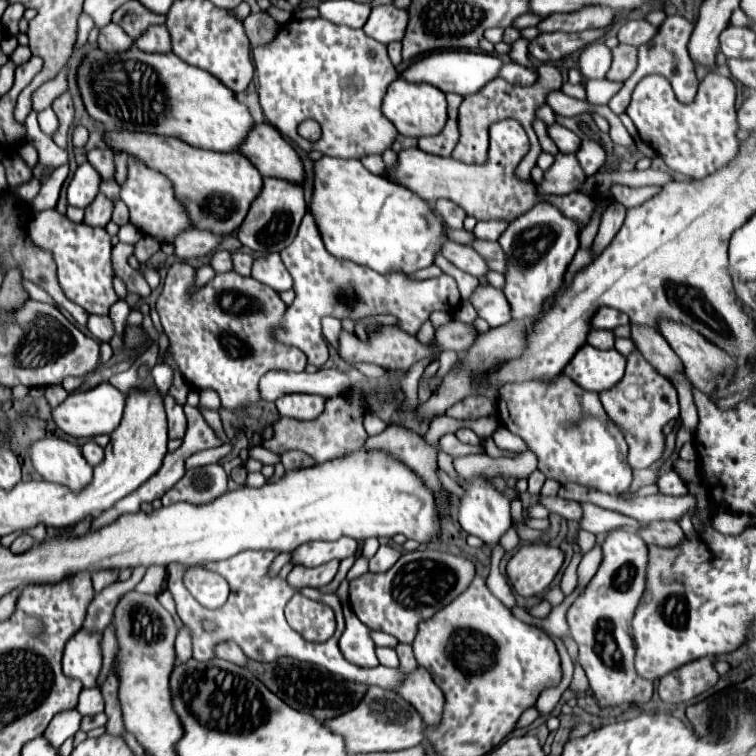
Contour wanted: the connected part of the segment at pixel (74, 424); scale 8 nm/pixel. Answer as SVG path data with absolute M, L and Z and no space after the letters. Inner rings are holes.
M99 383L89 391L71 393L57 409L53 409L53 419L59 429L63 429L67 435L73 435L73 437L95 437L101 433L109 435L123 419L125 399L127 399L127 393L121 393L111 383Z

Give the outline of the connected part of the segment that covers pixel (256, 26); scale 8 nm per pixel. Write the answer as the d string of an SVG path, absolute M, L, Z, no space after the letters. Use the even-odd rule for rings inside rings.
M249 13L245 17L243 25L251 45L269 43L275 37L277 29L279 29L279 25L273 21L273 17L269 13Z

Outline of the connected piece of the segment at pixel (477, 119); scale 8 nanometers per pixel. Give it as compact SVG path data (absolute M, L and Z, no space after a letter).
M543 63L539 67L539 79L529 85L529 87L519 87L519 85L513 85L513 83L507 83L505 79L493 79L491 83L487 83L487 87L483 87L479 93L475 95L467 95L459 107L459 131L461 131L461 139L453 151L453 157L457 161L463 161L463 163L471 163L471 165L483 165L487 161L487 151L489 151L489 125L495 123L495 121L501 121L501 119L509 119L509 117L515 117L515 119L523 119L523 127L529 129L529 141L531 141L531 151L521 159L517 169L515 169L515 175L521 179L521 181L529 181L531 179L531 169L535 167L537 163L537 157L541 153L541 145L537 141L537 135L533 131L533 121L537 119L537 109L541 105L547 105L547 95L551 91L559 91L563 85L561 81L561 73L553 67L553 65L547 65Z

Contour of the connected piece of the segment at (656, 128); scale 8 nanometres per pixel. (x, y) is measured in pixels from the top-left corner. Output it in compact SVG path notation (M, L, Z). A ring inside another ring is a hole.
M709 71L705 79L699 83L699 93L695 101L689 105L677 101L669 81L663 79L661 75L645 77L641 83L637 83L633 91L631 103L627 107L627 115L633 119L641 139L661 155L661 159L669 165L669 169L679 171L691 179L703 179L723 167L729 167L731 161L735 161L735 157L739 155L741 141L737 139L739 123L737 123L737 109L735 109L735 85L731 79L715 75L713 71Z

